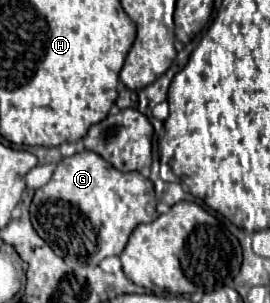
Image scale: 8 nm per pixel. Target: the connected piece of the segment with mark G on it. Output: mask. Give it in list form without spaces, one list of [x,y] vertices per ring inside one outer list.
[[[82,151],[62,159],[54,169],[52,179],[34,193],[30,213],[34,217],[34,225],[38,225],[38,235],[52,247],[52,251],[56,251],[56,255],[60,255],[64,261],[78,259],[86,261],[88,265],[98,265],[108,255],[120,255],[130,233],[138,225],[152,223],[158,217],[152,181],[138,171],[122,173],[92,151]]]

